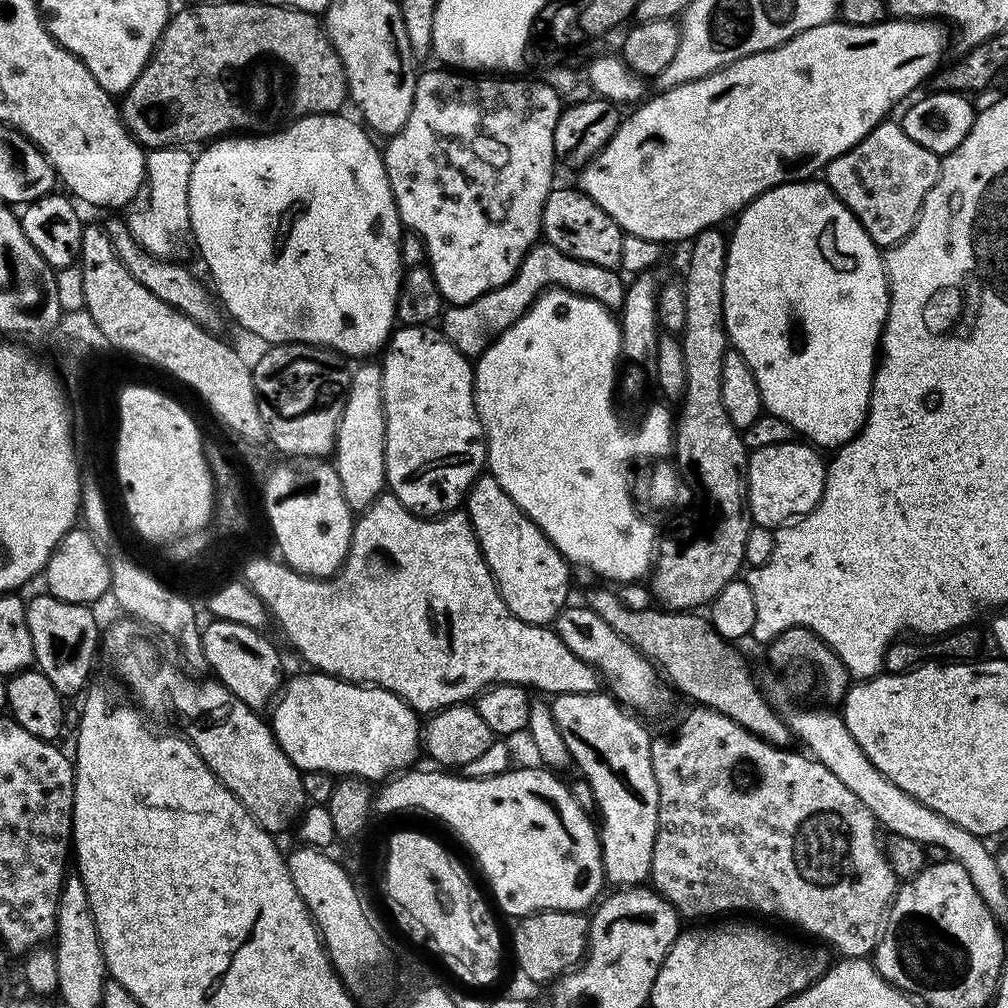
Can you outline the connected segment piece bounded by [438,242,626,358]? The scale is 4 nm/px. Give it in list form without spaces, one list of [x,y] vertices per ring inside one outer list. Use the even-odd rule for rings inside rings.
[[[537,242],[522,258],[510,282],[474,298],[474,302],[445,307],[439,317],[438,328],[463,356],[479,358],[493,340],[497,340],[507,328],[514,326],[514,322],[518,322],[522,314],[526,314],[526,310],[537,300],[542,290],[565,288],[567,292],[588,296],[609,310],[620,309],[624,305],[626,287],[625,281],[620,281],[620,274],[619,271],[610,268],[594,266],[594,262],[570,258],[562,254],[558,246]]]

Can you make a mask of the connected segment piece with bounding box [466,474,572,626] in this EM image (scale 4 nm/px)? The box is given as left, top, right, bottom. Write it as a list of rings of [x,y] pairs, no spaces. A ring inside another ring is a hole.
[[[481,474],[468,489],[466,511],[486,558],[486,566],[490,566],[494,582],[502,594],[502,602],[510,606],[510,614],[514,614],[514,618],[522,618],[522,622],[551,625],[557,614],[569,603],[568,587],[572,584],[572,576],[568,573],[568,561],[552,545],[550,538],[546,538],[544,531],[513,502],[510,494],[502,490],[502,486],[491,474]]]

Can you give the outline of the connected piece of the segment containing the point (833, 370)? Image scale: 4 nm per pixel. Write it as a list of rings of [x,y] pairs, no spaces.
[[[816,178],[794,180],[791,184],[779,184],[777,188],[763,192],[743,208],[736,222],[736,229],[730,232],[724,271],[724,328],[728,331],[731,347],[742,354],[746,366],[750,366],[754,382],[758,382],[758,390],[762,394],[764,412],[782,418],[782,422],[790,422],[792,429],[817,449],[838,449],[859,434],[868,416],[868,399],[878,363],[880,336],[884,333],[884,323],[888,317],[888,276],[884,272],[881,249],[876,247],[870,234],[862,230],[858,218],[850,214],[850,210],[829,190],[828,185]]]

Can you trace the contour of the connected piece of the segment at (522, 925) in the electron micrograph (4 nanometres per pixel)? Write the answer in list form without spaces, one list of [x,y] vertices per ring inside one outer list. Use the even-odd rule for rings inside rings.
[[[543,909],[531,916],[523,916],[515,923],[512,948],[521,972],[528,979],[548,984],[580,963],[587,953],[588,942],[589,919],[583,916],[581,911]]]

